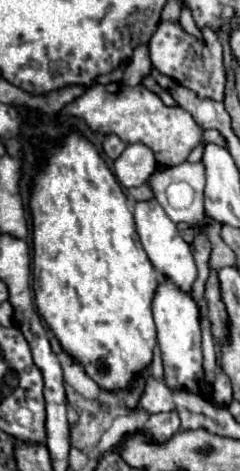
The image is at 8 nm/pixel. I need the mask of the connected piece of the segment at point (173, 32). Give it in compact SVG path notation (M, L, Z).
M160 21L156 33L148 41L148 53L152 67L162 75L172 77L176 83L192 89L200 97L222 101L224 99L224 63L222 63L222 45L218 35L212 29L202 29L206 45L200 45L192 35L188 35L178 23Z

